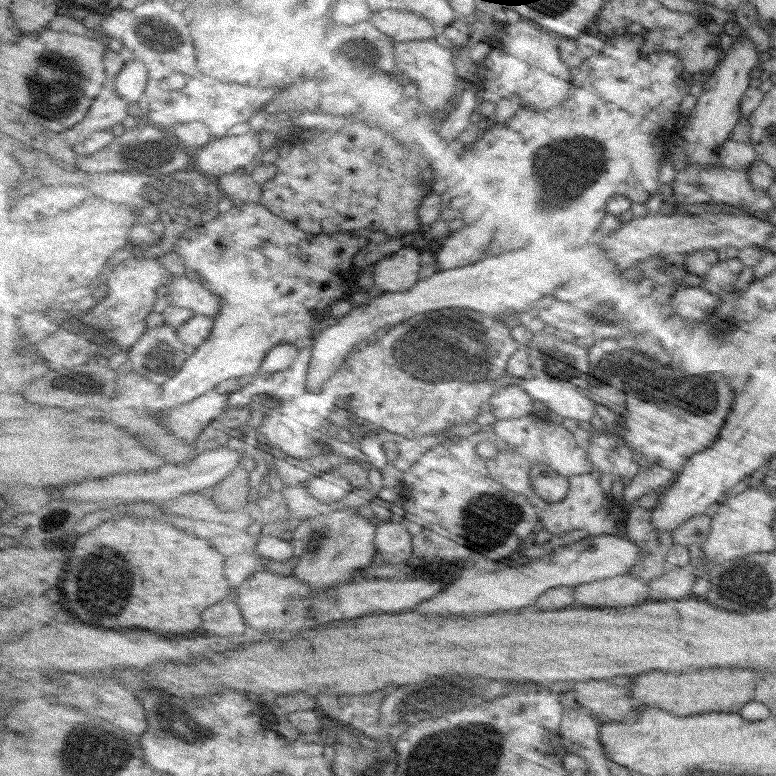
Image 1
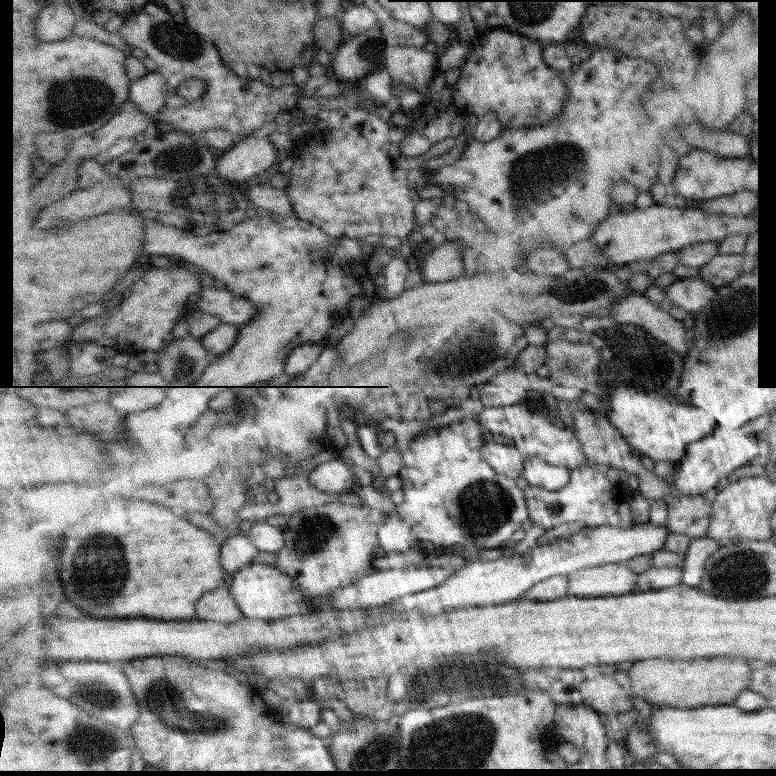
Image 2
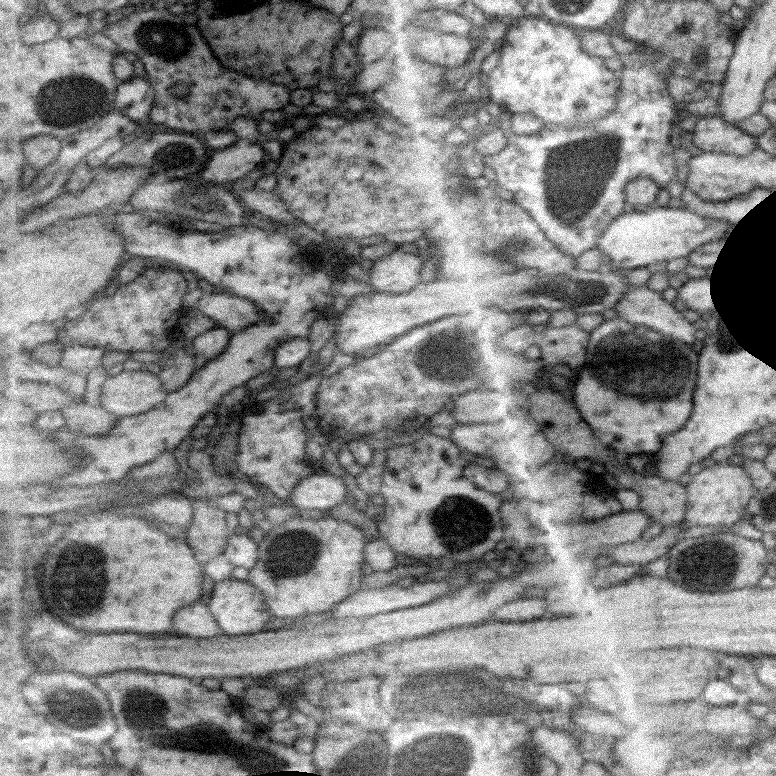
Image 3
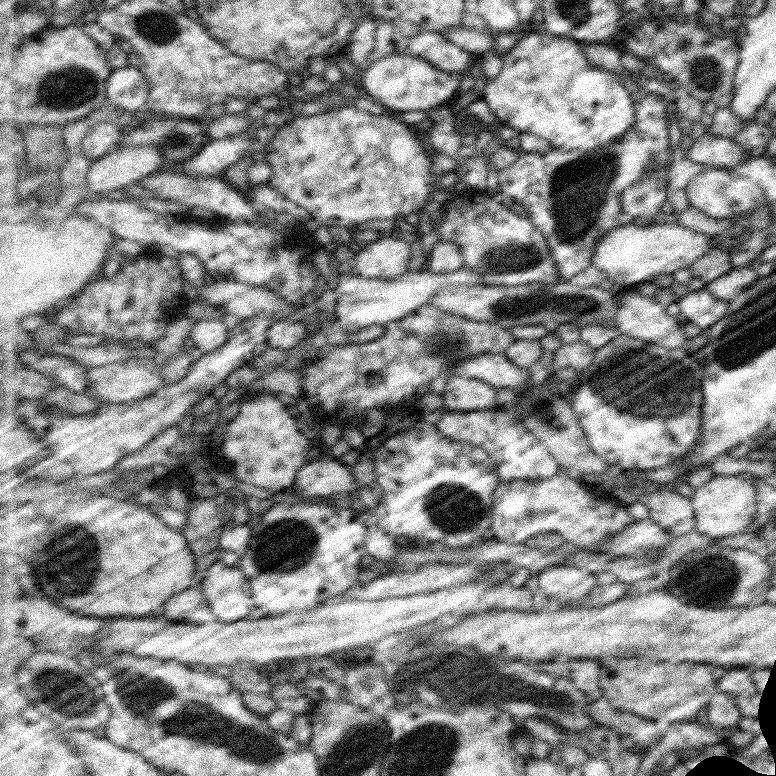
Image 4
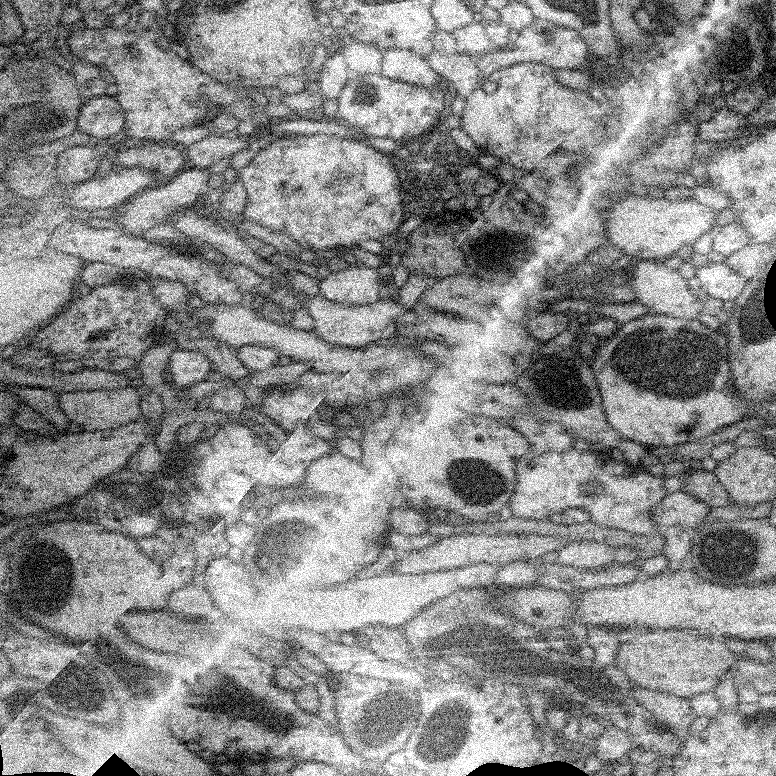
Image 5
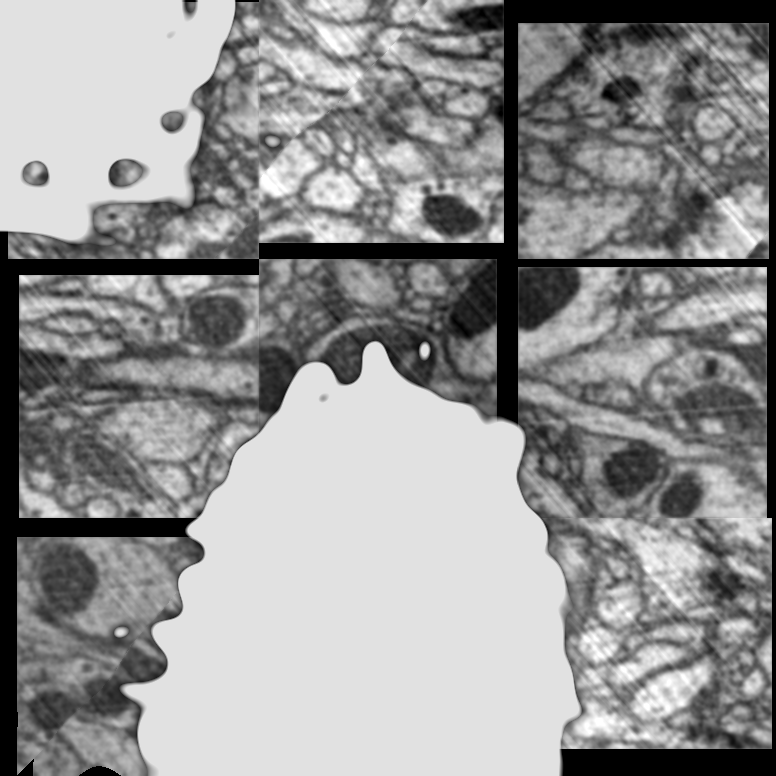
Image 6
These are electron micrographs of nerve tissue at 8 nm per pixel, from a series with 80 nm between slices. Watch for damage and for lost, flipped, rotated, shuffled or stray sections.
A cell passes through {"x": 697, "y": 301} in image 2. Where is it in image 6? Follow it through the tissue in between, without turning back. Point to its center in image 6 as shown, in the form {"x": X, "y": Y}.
{"x": 427, "y": 279}

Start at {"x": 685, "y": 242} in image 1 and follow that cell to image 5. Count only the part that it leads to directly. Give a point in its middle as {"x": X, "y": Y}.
{"x": 648, "y": 229}

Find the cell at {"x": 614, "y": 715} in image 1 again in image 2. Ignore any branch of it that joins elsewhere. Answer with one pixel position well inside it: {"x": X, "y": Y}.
{"x": 604, "y": 693}

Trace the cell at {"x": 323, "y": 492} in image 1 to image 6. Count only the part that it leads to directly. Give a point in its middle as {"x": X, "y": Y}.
{"x": 336, "y": 190}

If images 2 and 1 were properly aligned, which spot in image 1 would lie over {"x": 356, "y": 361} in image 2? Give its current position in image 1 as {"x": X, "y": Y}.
{"x": 332, "y": 354}

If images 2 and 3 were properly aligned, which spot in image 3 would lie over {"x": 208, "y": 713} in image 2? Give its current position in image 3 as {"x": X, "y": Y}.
{"x": 188, "y": 729}

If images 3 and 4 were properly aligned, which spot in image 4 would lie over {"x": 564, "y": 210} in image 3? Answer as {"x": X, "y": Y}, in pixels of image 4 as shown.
{"x": 568, "y": 224}

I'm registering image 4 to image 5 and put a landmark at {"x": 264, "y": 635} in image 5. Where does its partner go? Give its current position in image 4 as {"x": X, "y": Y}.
{"x": 244, "y": 664}

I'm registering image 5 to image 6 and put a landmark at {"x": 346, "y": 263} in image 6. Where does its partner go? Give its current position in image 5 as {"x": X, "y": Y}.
{"x": 634, "y": 265}

